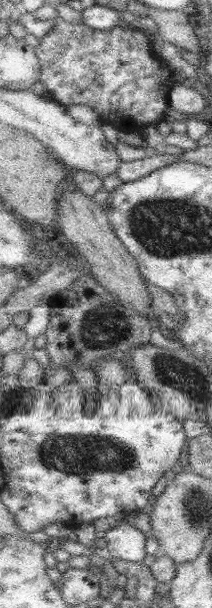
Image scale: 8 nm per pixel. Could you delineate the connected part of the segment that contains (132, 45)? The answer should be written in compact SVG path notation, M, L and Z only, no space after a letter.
M60 21L36 47L43 73L41 82L46 86L47 96L66 108L73 105L90 106L102 116L104 123L126 132L139 132L147 125L167 121L170 90L175 86L175 77L162 59L152 50L148 33L132 26L116 26L112 30L92 29L84 22L68 24Z

